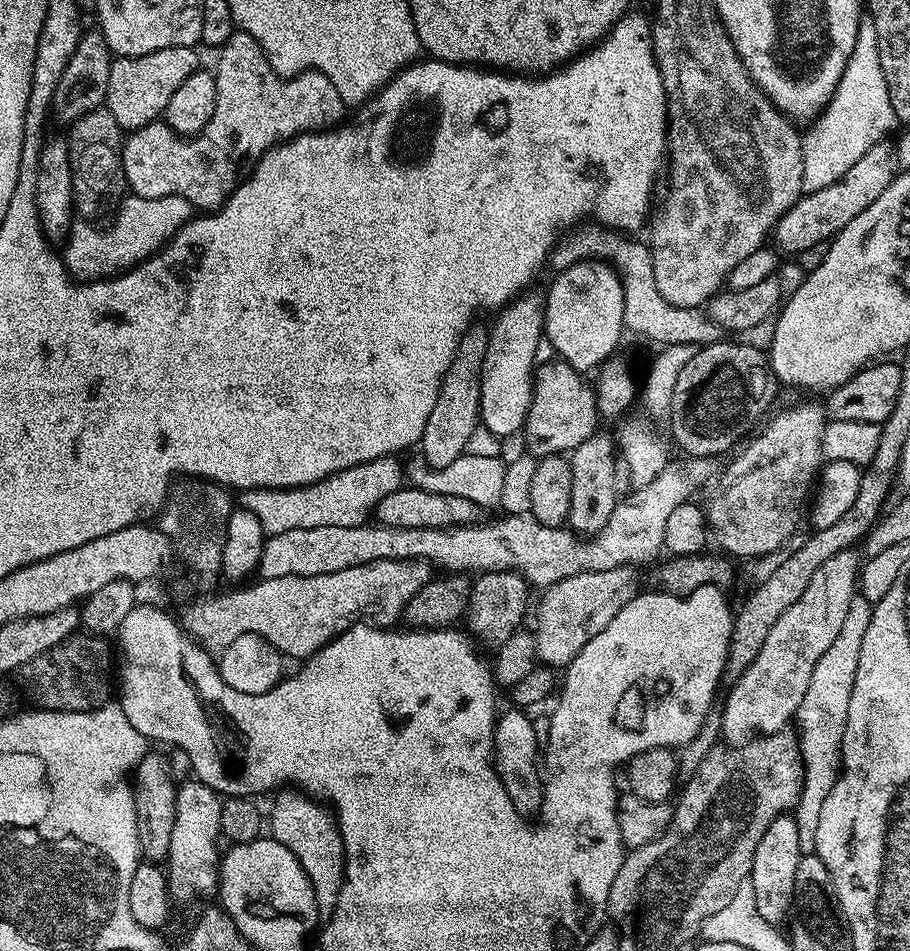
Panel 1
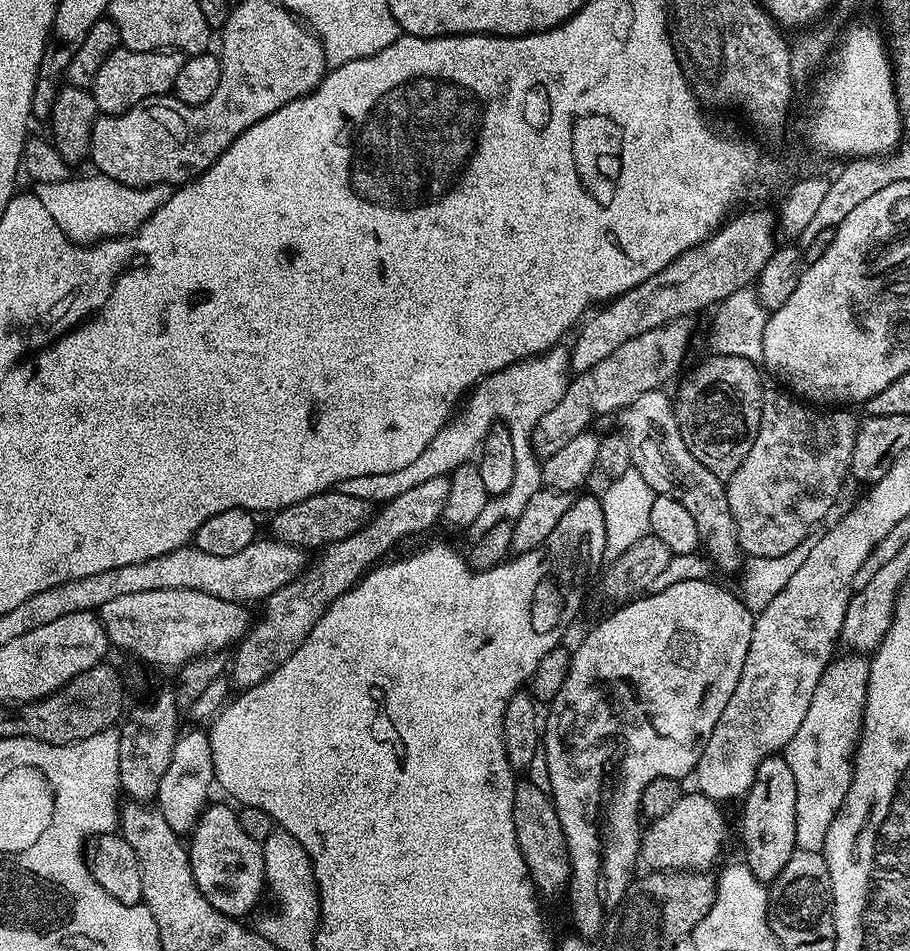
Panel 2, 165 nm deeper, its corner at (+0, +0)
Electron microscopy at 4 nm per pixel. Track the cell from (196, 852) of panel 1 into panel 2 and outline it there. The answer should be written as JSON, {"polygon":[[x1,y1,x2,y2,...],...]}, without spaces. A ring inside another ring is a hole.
{"polygon":[[207,731,188,732,177,735,174,754,170,754,170,766,158,786,155,803,158,805,162,818,177,834,188,834,200,821,200,816,210,803,212,788,216,784,214,758,210,750,210,738]]}

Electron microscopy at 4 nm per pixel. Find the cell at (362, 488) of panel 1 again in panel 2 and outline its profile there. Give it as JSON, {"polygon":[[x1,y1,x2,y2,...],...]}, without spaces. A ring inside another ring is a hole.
{"polygon":[[557,346,540,356,519,360,517,364,511,364,509,368,481,380,463,403,460,418,449,420,442,430,438,430,438,434,429,436,426,450,422,450,422,454,418,454,410,466,402,466,402,470,390,470,390,474,366,474,362,478,350,478,338,485,338,491,369,500,374,506,383,505,398,498,398,494,427,482,429,478,448,476,456,468,469,463,479,453,488,432,502,422,510,438,514,438,514,456,524,456,524,460,528,460,528,492,538,494,544,484,544,474,542,461,532,450,532,431,551,408,558,406,562,394,566,394,569,379,570,352,567,347]]}

